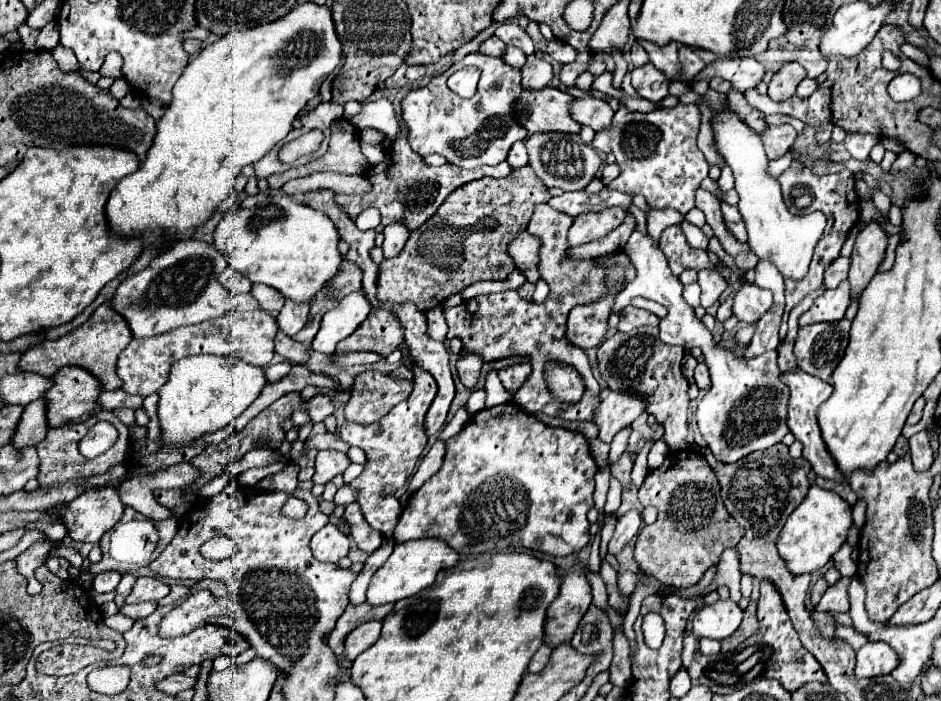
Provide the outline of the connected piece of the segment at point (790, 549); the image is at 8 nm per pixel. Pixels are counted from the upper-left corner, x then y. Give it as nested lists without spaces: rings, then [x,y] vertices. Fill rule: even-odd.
[[[810,471],[810,490],[804,502],[788,516],[784,528],[778,534],[778,554],[786,562],[790,574],[812,574],[826,566],[834,552],[846,542],[848,528],[852,524],[852,508],[834,492],[826,492],[816,486],[816,473]]]

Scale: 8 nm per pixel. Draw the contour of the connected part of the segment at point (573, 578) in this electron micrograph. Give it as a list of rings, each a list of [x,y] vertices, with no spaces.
[[[564,574],[560,592],[548,606],[544,622],[544,644],[556,648],[570,642],[580,626],[582,616],[592,602],[592,588],[582,574]]]

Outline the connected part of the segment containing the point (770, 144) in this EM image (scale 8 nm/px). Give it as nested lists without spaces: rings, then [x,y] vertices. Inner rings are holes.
[[[782,124],[782,126],[768,126],[762,134],[764,146],[766,146],[766,154],[770,160],[776,160],[780,156],[784,156],[794,140],[796,140],[796,130],[790,124]]]

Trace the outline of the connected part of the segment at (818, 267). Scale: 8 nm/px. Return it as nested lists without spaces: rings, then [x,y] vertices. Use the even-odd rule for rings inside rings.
[[[792,162],[792,166],[788,170],[784,170],[780,176],[778,176],[778,182],[782,186],[782,194],[784,194],[784,204],[786,208],[792,212],[792,214],[810,214],[810,212],[816,212],[820,210],[822,214],[826,214],[826,230],[820,238],[820,244],[816,246],[814,250],[814,258],[810,262],[810,270],[806,274],[806,278],[802,280],[792,280],[792,278],[784,278],[784,294],[786,301],[786,310],[784,310],[784,318],[782,318],[782,326],[780,326],[780,344],[778,344],[778,368],[780,370],[796,370],[798,364],[796,364],[796,358],[794,358],[794,352],[792,352],[792,342],[784,342],[786,340],[786,332],[788,332],[788,314],[790,310],[806,296],[810,294],[812,290],[820,288],[822,286],[822,274],[824,274],[824,268],[836,260],[840,256],[840,248],[850,232],[850,228],[859,221],[860,216],[860,198],[856,194],[856,186],[854,186],[854,174],[848,172],[848,168],[844,168],[842,172],[836,172],[836,174],[826,174],[826,176],[818,176],[814,174],[808,166],[804,164],[798,164],[798,162]],[[848,178],[850,178],[850,200],[848,200]]]

